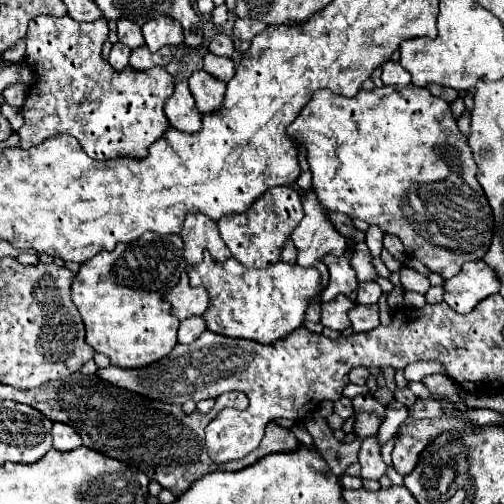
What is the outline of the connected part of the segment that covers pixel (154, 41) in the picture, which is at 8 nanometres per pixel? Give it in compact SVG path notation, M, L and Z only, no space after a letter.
M166 15L144 23L142 35L150 51L158 51L164 45L180 45L184 41L182 25L176 19L166 17Z

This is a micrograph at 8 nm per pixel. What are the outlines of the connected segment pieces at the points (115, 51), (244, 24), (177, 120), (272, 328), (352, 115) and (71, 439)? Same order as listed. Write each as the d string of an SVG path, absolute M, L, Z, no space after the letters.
M114 43L112 51L110 51L110 57L108 57L108 63L114 67L114 69L124 69L128 65L128 57L130 57L130 49L124 47L124 43Z
M236 19L234 25L234 35L240 41L252 41L252 37L256 37L260 31L264 31L268 25L264 25L264 21L252 21L252 19Z
M188 81L176 83L172 97L164 105L164 113L170 121L170 125L180 129L180 131L196 133L202 127L202 115L200 115L196 103L194 103Z
M204 253L204 261L188 269L190 285L202 285L210 293L210 305L204 311L206 327L218 335L252 339L258 343L280 341L280 337L288 337L288 333L296 331L304 325L304 313L310 305L312 297L322 291L320 273L316 269L304 269L300 265L278 263L270 269L248 269L236 259L228 259L226 263L216 263L208 253Z
M412 83L406 87L376 87L374 91L360 91L356 97L342 97L320 89L288 127L288 134L294 137L298 148L308 151L312 187L328 209L352 219L364 219L368 225L378 225L384 233L398 235L406 253L422 261L430 271L436 271L442 279L454 277L462 263L478 261L488 253L494 217L476 181L478 167L450 105L430 95L426 87L420 89Z
M64 423L52 425L52 439L54 439L54 449L58 451L72 451L82 445L80 435L70 425L64 425Z

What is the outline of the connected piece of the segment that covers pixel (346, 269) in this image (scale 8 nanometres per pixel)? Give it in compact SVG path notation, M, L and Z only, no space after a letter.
M346 253L342 257L324 257L322 261L330 269L330 281L328 281L326 289L320 295L320 301L322 303L328 303L336 295L340 295L340 293L344 293L352 301L356 301L358 279L356 279L354 269L350 267L350 255Z

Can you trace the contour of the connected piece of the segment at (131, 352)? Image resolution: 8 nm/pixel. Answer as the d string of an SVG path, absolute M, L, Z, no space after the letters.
M144 233L130 245L120 243L114 251L98 253L82 263L72 283L72 301L86 325L86 343L96 353L104 353L112 365L142 369L174 349L180 319L172 317L164 295L188 267L182 251L178 235Z

